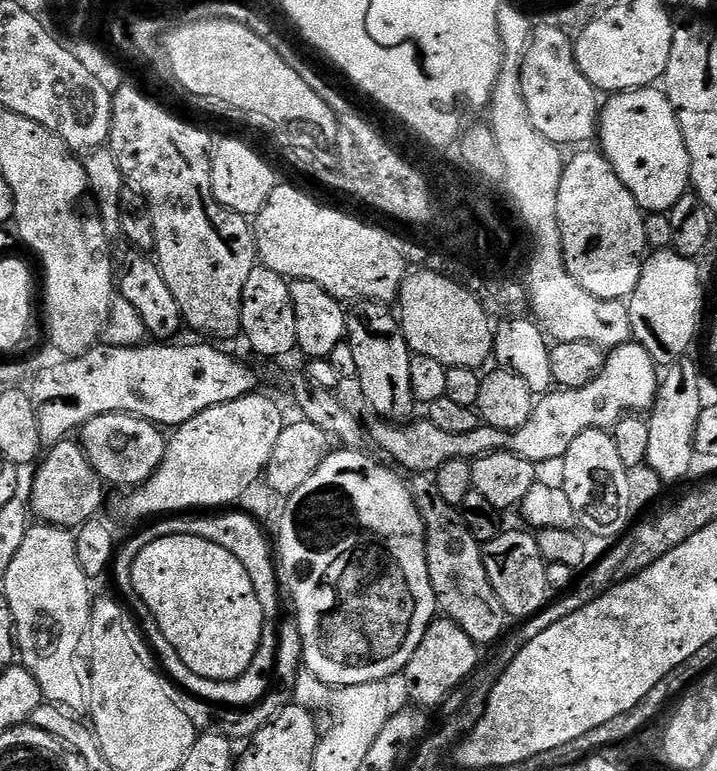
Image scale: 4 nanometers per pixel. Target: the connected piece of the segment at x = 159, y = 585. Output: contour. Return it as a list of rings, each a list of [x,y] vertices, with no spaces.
[[[167,536],[150,542],[150,546],[134,558],[131,591],[142,598],[148,612],[154,614],[154,622],[162,626],[162,634],[166,634],[170,646],[174,646],[178,658],[182,658],[194,674],[226,684],[250,670],[266,623],[262,602],[258,602],[258,594],[254,594],[250,574],[246,574],[242,562],[238,562],[230,550],[218,546],[218,542],[197,536]]]

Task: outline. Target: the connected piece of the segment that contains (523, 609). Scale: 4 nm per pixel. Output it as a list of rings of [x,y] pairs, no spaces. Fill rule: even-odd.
[[[501,531],[498,538],[483,545],[486,574],[490,574],[490,586],[494,586],[494,594],[501,600],[507,615],[514,618],[535,616],[550,600],[550,589],[546,582],[548,564],[538,550],[538,542],[531,531]]]

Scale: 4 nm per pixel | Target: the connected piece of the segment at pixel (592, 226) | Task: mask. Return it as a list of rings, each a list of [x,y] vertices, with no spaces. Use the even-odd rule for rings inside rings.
[[[599,151],[578,154],[564,165],[562,182],[558,186],[558,226],[562,234],[564,264],[570,270],[574,282],[603,300],[627,301],[642,274],[642,266],[649,251],[644,229],[645,213],[636,205],[635,198],[626,190],[610,162]]]

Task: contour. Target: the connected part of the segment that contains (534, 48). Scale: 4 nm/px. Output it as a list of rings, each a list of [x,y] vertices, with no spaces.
[[[549,26],[549,28],[537,27],[533,31],[528,53],[524,56],[524,65],[520,71],[520,81],[524,101],[530,110],[530,118],[536,129],[546,138],[550,138],[550,142],[563,146],[568,143],[586,142],[597,135],[602,100],[596,87],[586,78],[586,74],[582,74],[576,61],[573,37],[565,29]]]

